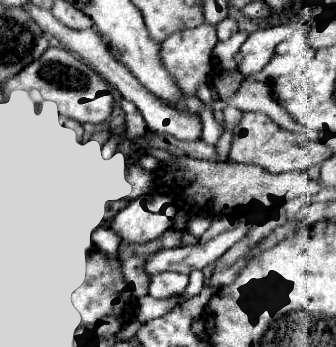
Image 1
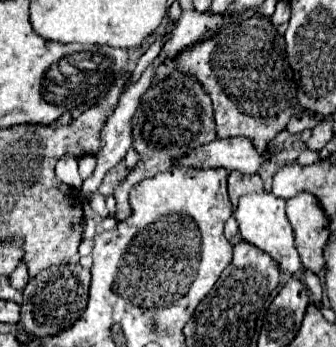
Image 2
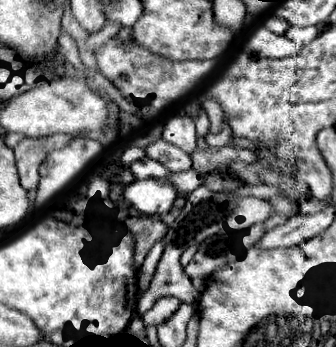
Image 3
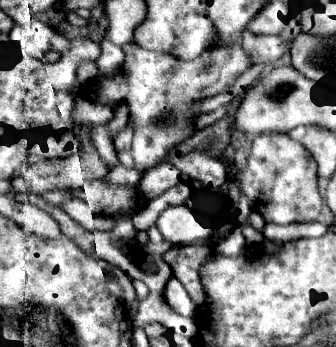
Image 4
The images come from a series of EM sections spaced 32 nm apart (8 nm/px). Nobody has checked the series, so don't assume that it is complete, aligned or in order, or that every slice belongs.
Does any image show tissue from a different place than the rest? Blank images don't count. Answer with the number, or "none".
2

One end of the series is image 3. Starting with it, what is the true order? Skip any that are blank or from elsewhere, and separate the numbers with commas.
3, 4, 1

